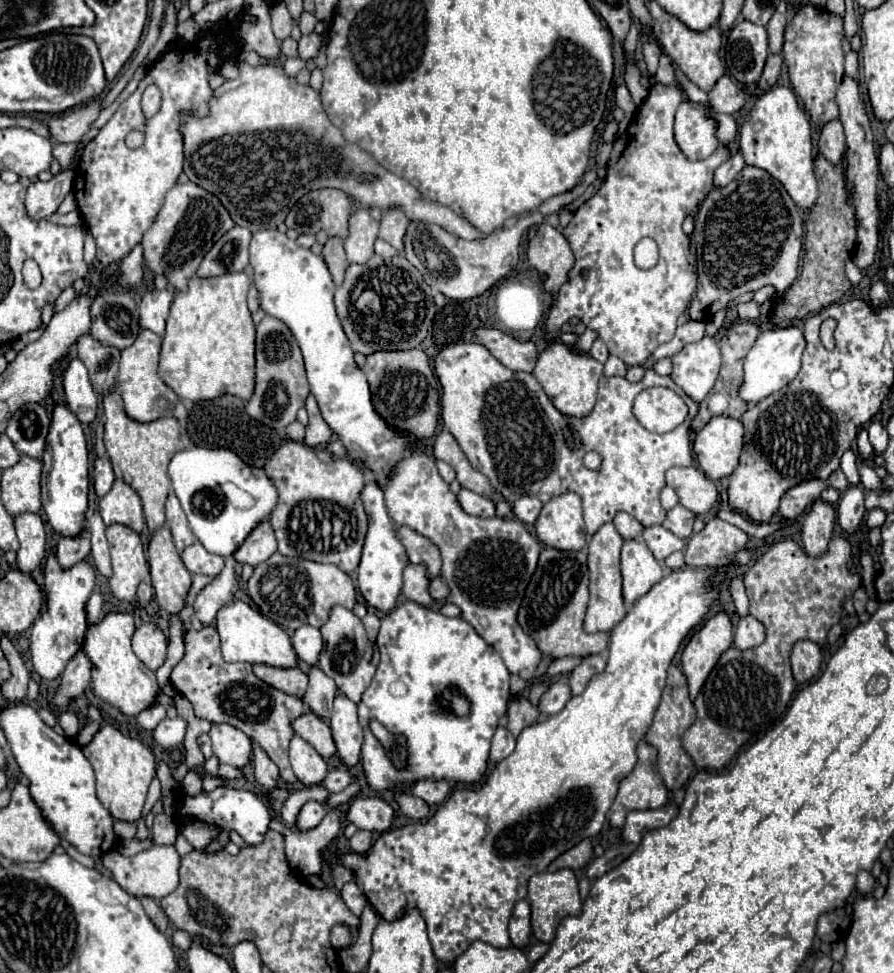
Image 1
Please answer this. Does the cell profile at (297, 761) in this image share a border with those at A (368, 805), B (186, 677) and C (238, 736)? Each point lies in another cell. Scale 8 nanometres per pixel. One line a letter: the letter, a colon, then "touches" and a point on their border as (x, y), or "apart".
A: apart
B: touches (289, 760)
C: apart

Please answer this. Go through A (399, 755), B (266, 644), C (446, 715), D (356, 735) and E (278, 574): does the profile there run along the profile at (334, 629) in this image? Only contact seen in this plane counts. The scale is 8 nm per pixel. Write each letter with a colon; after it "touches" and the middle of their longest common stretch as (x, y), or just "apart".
A: apart
B: apart
C: touches (363, 691)
D: touches (347, 697)
E: touches (330, 610)

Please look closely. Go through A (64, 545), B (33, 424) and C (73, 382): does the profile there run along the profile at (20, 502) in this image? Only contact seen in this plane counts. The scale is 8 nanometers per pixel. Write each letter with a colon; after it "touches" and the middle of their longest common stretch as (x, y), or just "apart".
A: apart
B: touches (31, 457)
C: apart

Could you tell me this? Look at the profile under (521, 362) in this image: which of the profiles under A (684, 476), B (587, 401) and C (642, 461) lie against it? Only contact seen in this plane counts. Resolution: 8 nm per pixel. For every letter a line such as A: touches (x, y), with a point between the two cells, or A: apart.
A: apart
B: touches (535, 363)
C: touches (497, 359)

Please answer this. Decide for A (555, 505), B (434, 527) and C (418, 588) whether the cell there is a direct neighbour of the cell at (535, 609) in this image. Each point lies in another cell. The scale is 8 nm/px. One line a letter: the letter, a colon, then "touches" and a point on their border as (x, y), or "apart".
A: touches (561, 549)
B: touches (520, 604)
C: apart

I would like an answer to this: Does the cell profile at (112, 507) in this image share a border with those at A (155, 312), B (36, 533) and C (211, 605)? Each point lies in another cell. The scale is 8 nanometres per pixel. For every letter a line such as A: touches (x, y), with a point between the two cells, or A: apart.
A: apart
B: apart
C: apart

